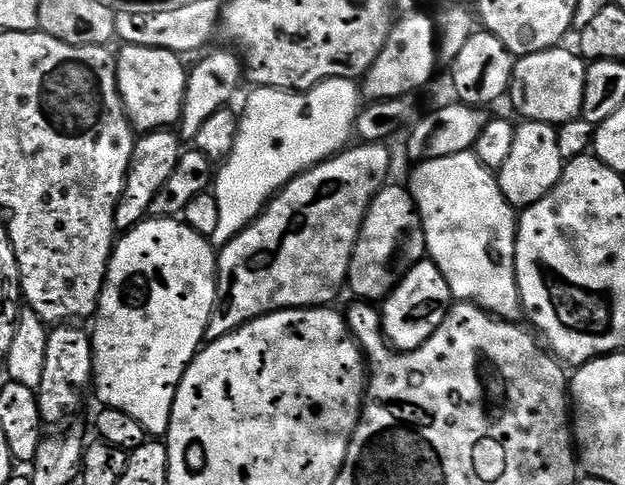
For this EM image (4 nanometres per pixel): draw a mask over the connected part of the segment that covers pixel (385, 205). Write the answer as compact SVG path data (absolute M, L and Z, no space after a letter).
M392 184L379 189L370 202L349 263L348 291L353 291L354 297L370 302L384 301L393 291L393 285L426 255L425 231L421 228L417 203L408 187Z

